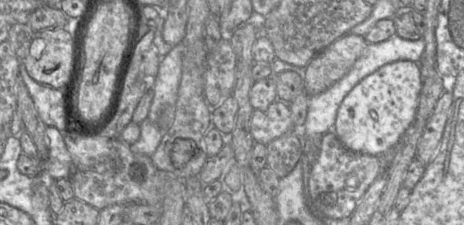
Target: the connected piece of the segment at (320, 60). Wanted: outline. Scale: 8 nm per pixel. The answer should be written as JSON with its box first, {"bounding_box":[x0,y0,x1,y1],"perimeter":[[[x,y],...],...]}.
{"bounding_box":[304,34,367,97],"perimeter":[[[346,34],[318,53],[304,68],[304,91],[311,97],[345,76],[367,45],[363,36]]]}

